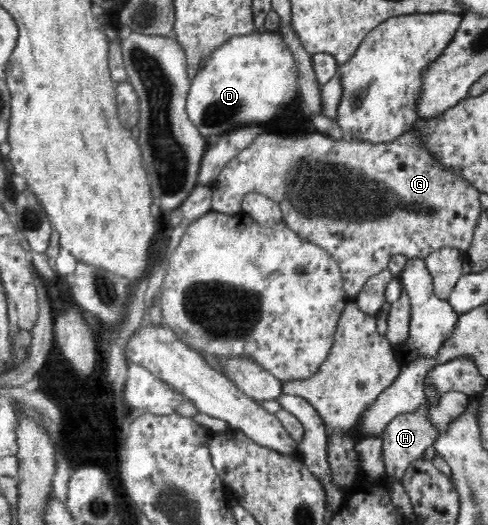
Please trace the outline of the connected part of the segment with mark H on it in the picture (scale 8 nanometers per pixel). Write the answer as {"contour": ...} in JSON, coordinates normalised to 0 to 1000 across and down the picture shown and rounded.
{"contour":[[[877,764],[867,768],[850,787],[822,787],[803,798],[781,825],[779,836],[785,840],[785,882],[789,884],[791,910],[822,916],[832,901],[832,893],[852,874],[867,872],[867,863],[875,851],[891,844],[900,832],[900,819],[887,815],[877,804],[873,787],[879,775]]]}

